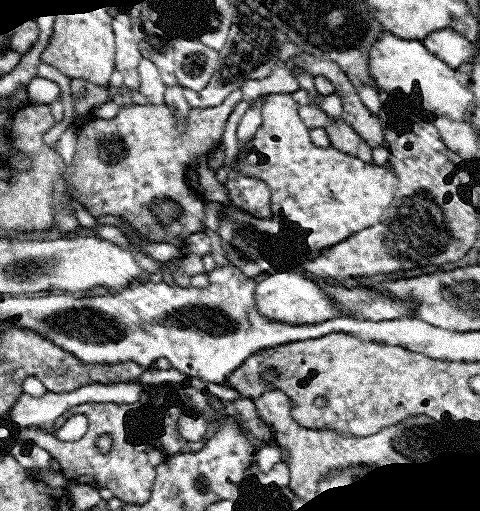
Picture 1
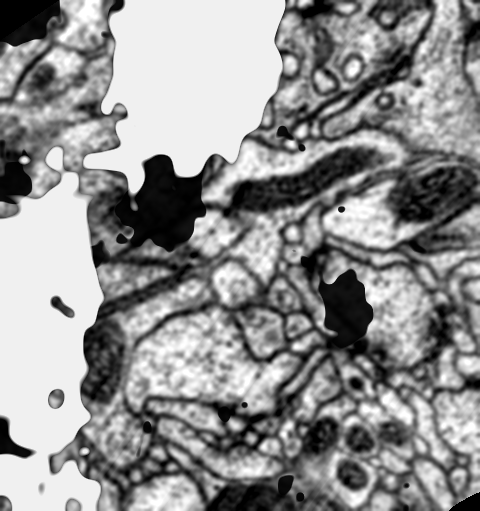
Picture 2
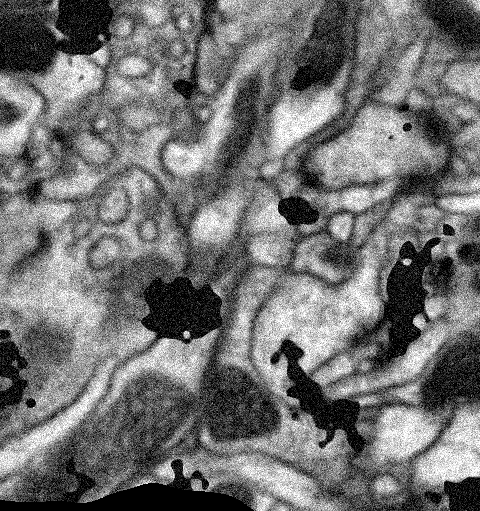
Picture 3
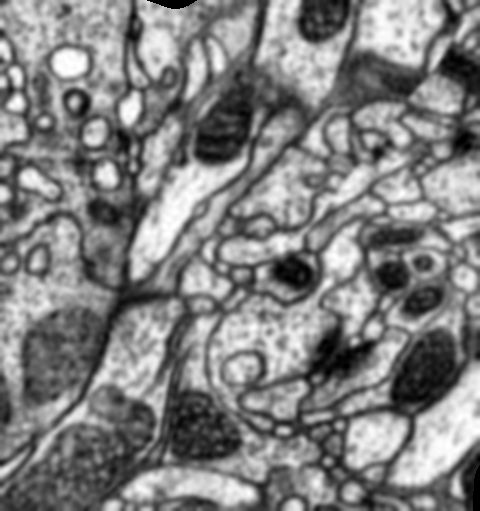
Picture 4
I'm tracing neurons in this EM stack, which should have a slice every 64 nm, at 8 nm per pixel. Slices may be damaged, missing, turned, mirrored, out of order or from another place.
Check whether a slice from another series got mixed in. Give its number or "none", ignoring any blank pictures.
none

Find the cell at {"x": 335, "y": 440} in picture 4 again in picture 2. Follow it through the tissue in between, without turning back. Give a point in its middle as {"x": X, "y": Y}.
{"x": 149, "y": 467}

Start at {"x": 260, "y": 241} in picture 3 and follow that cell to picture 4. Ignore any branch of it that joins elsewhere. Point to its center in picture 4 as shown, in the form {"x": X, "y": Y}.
{"x": 199, "y": 305}

